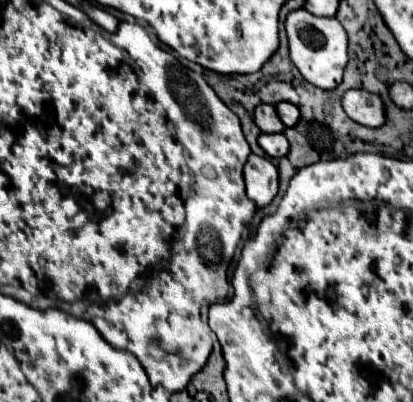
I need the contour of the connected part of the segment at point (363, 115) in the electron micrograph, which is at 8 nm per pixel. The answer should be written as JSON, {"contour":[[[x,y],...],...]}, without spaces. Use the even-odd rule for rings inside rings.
{"contour":[[[350,89],[342,97],[342,107],[352,121],[364,127],[382,127],[386,123],[386,107],[376,93],[364,89]]]}

